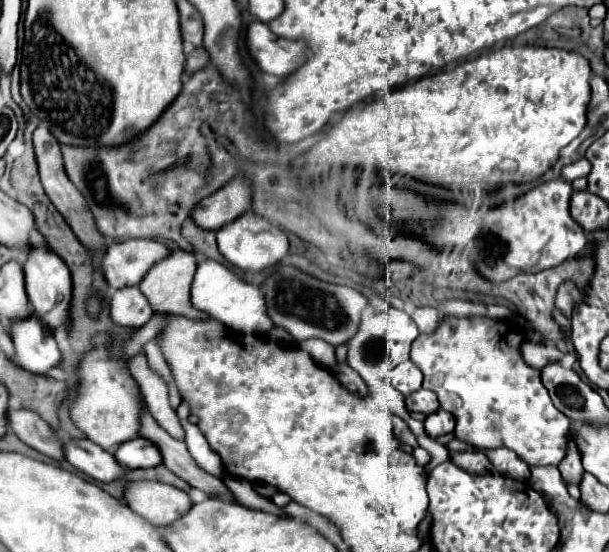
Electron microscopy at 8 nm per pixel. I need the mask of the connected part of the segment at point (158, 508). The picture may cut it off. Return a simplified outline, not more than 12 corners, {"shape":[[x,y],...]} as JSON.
{"shape":[[159,480],[127,482],[127,506],[155,528],[191,508],[185,492]]}

